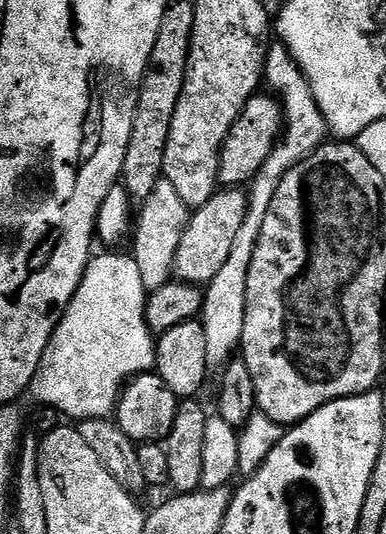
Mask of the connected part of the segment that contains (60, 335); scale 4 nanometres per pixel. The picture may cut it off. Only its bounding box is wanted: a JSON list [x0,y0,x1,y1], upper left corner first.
[27,252,156,423]

